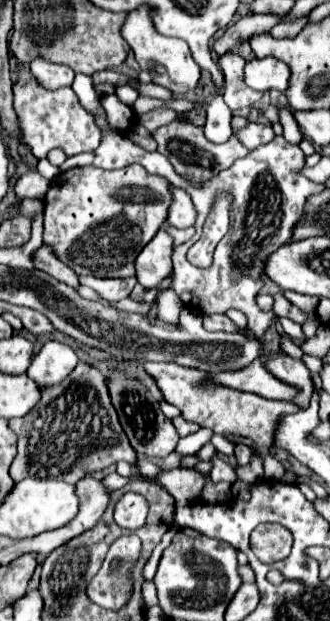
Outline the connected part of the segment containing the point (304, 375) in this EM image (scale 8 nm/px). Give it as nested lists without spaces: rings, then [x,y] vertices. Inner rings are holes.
[[[273,355],[273,357],[267,357],[263,361],[265,369],[277,377],[279,381],[283,383],[289,383],[291,387],[297,389],[297,395],[293,397],[293,403],[301,409],[307,409],[309,407],[309,399],[313,395],[313,381],[311,381],[311,373],[309,369],[303,365],[301,359],[293,359],[289,355]]]

